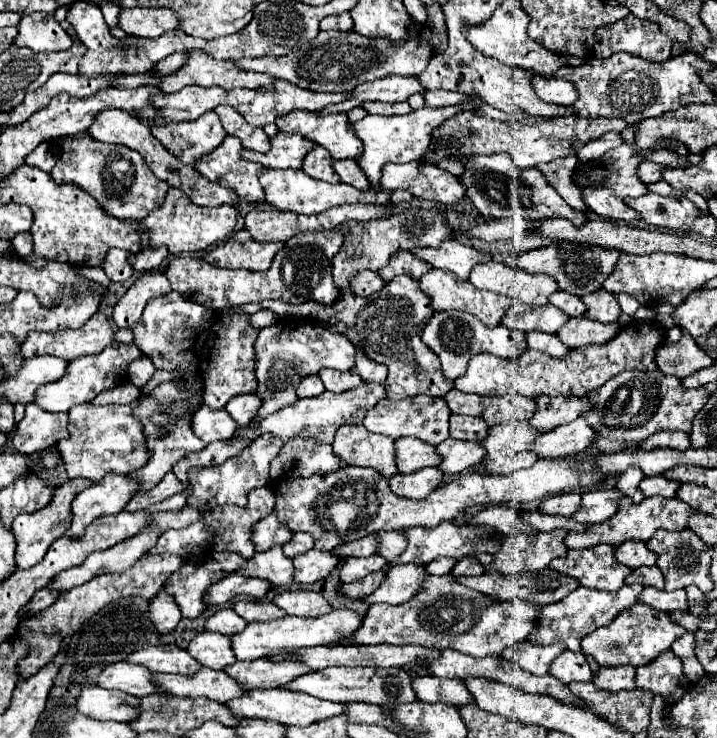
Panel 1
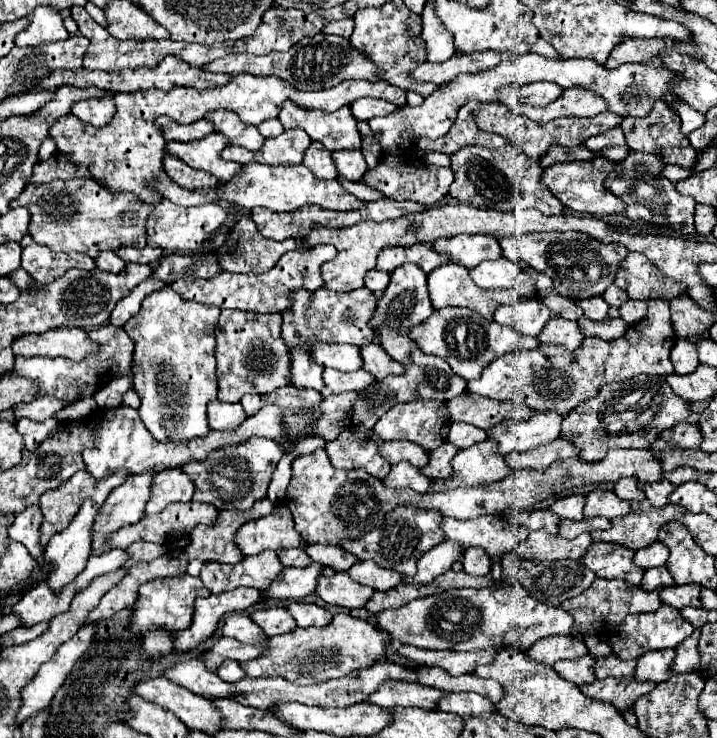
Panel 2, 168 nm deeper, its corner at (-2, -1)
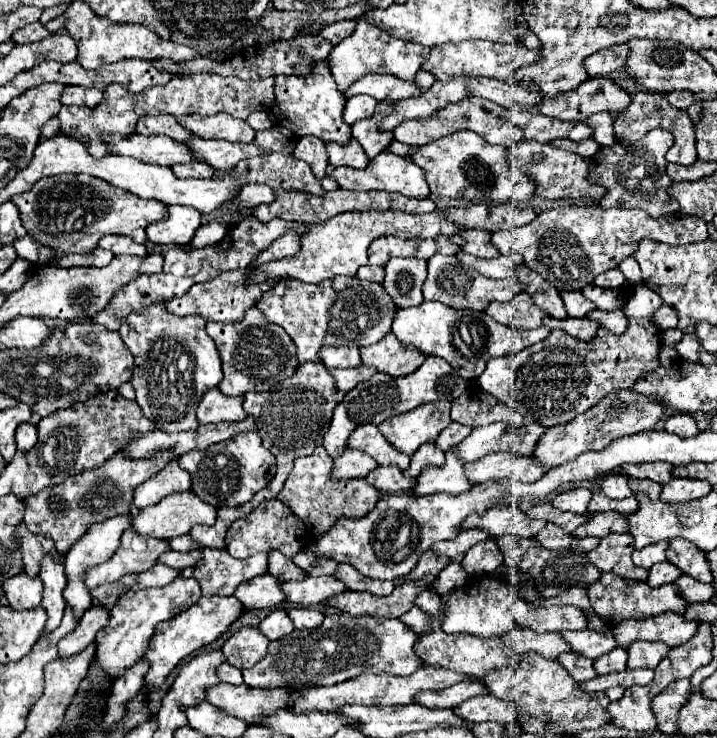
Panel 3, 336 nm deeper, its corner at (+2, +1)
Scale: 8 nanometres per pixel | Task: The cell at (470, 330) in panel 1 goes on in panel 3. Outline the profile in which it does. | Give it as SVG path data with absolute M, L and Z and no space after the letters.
M423 302L413 308L401 308L393 320L393 334L403 344L413 344L425 354L445 358L451 368L465 380L475 380L485 370L489 358L511 356L523 348L541 342L549 336L549 328L541 326L535 330L515 330L497 324L491 316L477 310L453 310L441 302Z

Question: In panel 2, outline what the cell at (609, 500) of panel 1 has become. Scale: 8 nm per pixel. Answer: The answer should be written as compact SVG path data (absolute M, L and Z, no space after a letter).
M593 490L587 494L587 502L585 502L585 518L621 518L629 514L629 502L619 500L615 496L615 492L609 490Z

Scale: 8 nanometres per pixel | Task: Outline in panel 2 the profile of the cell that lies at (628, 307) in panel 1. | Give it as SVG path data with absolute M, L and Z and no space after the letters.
M611 284L611 286L603 292L603 298L605 298L605 302L607 302L609 306L615 306L615 308L621 308L621 306L629 300L629 296L625 294L625 290L619 290L615 284Z

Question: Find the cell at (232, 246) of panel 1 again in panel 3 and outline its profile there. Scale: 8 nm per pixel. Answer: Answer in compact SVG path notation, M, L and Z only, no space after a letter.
M285 232L285 234L279 236L265 252L261 252L251 266L255 268L255 266L261 266L261 264L267 264L267 262L273 262L273 260L289 258L289 256L293 256L299 248L301 248L299 236L297 236L295 232Z

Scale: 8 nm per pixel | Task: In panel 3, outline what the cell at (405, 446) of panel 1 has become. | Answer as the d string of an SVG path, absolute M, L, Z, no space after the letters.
M361 424L357 426L351 436L345 442L347 448L355 448L361 450L365 454L369 454L379 466L389 466L389 464L397 464L401 470L405 470L409 466L409 456L403 452L397 452L377 430L377 426L373 424Z

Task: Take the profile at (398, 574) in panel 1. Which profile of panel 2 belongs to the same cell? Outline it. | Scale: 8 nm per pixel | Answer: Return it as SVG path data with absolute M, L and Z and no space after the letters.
M441 542L429 552L425 552L417 562L417 572L413 576L403 576L401 584L429 584L437 576L445 574L455 560L459 560L463 550L457 550L453 542Z

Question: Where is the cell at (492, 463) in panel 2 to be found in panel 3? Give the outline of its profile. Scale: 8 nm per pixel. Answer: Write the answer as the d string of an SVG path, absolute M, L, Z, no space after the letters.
M453 450L445 452L445 464L443 466L429 466L423 468L423 472L417 476L417 484L413 488L415 496L427 496L433 492L449 492L449 494L461 494L471 488L469 480L465 480L465 466L453 456Z

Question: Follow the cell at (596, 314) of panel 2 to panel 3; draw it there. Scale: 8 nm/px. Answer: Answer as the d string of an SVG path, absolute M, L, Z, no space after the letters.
M561 292L569 316L587 316L593 310L593 302L585 300L581 292Z

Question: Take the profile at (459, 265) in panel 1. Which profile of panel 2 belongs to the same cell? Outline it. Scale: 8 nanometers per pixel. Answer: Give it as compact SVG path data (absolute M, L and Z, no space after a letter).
M457 236L457 238L443 238L433 240L431 248L439 254L447 254L449 262L461 264L465 268L475 268L483 260L497 260L501 258L501 246L497 240L489 236Z

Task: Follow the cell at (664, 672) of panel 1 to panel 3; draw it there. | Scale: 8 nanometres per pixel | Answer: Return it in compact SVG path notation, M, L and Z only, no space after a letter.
M637 640L627 648L627 652L629 652L629 660L627 660L629 670L657 668L657 664L667 656L669 646L667 644L653 644L653 642Z

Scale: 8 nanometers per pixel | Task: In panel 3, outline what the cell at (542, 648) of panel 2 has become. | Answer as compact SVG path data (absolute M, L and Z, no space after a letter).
M613 626L609 632L595 632L595 630L585 630L585 632L563 632L563 638L571 644L575 654L583 654L591 660L611 652L617 648L615 636L613 636Z

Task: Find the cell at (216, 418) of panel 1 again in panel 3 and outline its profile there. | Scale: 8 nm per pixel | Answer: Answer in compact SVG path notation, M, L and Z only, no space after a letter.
M219 388L205 392L197 406L199 424L217 424L217 422L241 422L247 418L243 410L243 396L229 398Z

